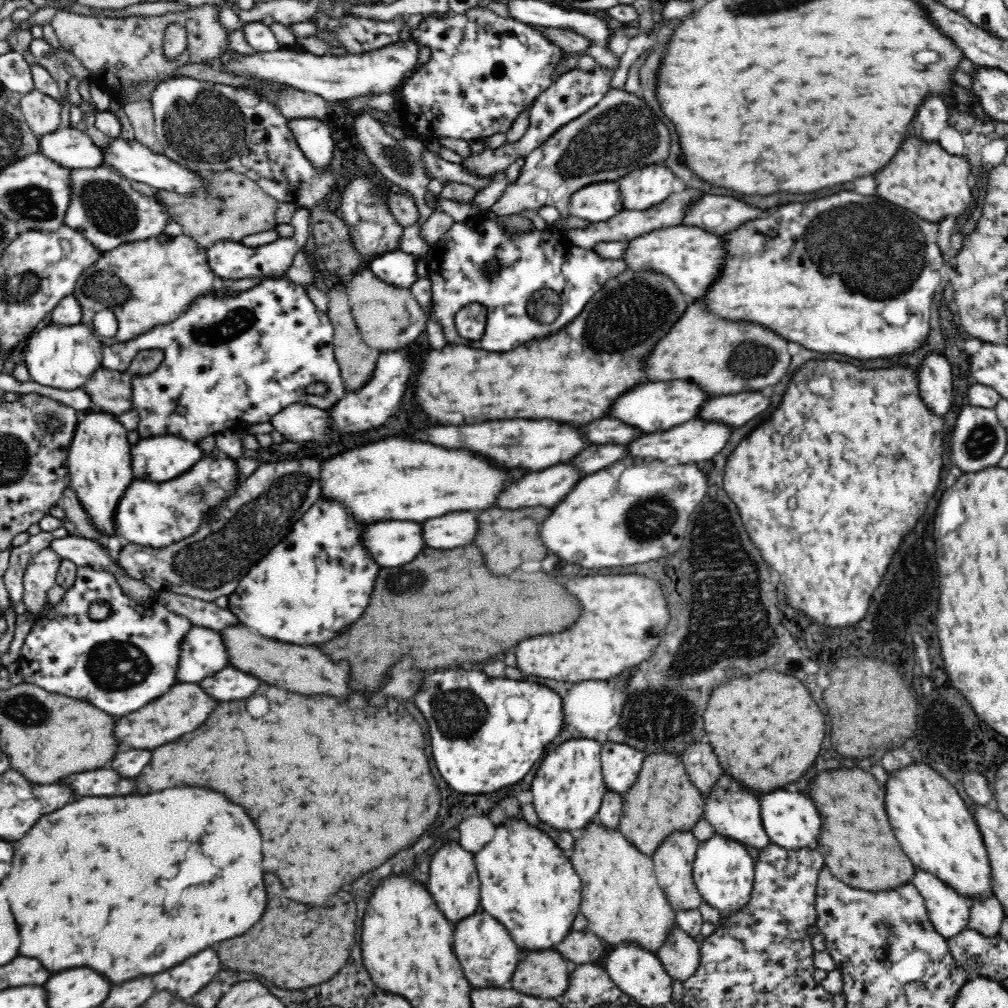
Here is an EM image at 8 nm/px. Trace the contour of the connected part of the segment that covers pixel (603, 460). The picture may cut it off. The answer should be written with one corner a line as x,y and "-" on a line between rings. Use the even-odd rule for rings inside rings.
591,443
580,456
572,460
572,465
579,466
584,474
594,474
608,466
630,457
630,447
624,444
594,444

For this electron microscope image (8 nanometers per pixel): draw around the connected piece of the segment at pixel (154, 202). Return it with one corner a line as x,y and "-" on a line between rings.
100,166
100,168
72,169
72,203
65,217
65,226
84,234
92,245
101,251
114,250
122,244
148,240
164,234
166,227
172,221
171,213
166,204
157,196
145,196
132,189
130,181
123,179
116,171

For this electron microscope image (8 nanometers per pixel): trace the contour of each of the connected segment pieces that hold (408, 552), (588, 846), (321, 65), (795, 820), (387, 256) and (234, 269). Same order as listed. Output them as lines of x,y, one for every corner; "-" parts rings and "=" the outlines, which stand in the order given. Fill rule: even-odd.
378,522
368,528
366,544
376,561
384,566
402,566
412,562
426,548
422,524
416,522
=
592,822
585,831
577,835
574,850
569,857
582,883
579,912
588,921
587,930
594,932
608,949
616,948
620,944
637,944
644,951
657,956
678,924
676,912
657,881
652,857
633,848
618,829
604,830
596,822
=
414,38
400,39
385,44
376,50
361,53
314,55
309,51
298,53
289,48
280,48
274,52
258,52
252,56
230,54
226,62
220,62
220,70
233,72
236,75
256,75
277,83
287,84
294,88
316,93
327,101
346,101
364,96
393,94
413,75
420,62
420,51
423,46
=
778,790
772,794
764,794
760,798
761,818
764,829
768,833
771,844
781,846
788,850
802,850
802,848
817,848
818,838
822,832
822,818
806,796
796,792
=
394,249
379,255
372,260
370,270
384,282
396,288
412,288
418,277
416,262
419,260
413,254
=
297,208
289,223
294,229
294,237
284,239
278,237
273,242
257,246
248,247
241,242
216,242
208,250
208,260
212,270
222,276
232,280
242,280
246,278
259,278
259,280
289,280
288,272
293,263
294,255
298,248
305,248
311,241
310,213
305,208

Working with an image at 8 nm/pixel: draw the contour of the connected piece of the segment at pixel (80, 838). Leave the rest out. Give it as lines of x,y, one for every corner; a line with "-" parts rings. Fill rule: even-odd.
168,788
146,796
80,798
46,814
22,840
12,842
16,846
14,868
2,882
22,934
18,956
40,960
50,974
76,966
92,966
108,976
110,982
126,982
136,976
170,970
216,942
246,934
262,920
268,902
262,846
256,846
256,842
260,844
260,832
256,826
250,828
250,824
252,818
242,806
206,788
-
194,842
204,842
212,858
228,858
228,866
220,870
216,882
204,882
204,886
188,890
184,902
174,906
176,910
166,910
160,882
172,878
176,846
192,846
-
188,918
190,922
196,918
198,924
186,924

